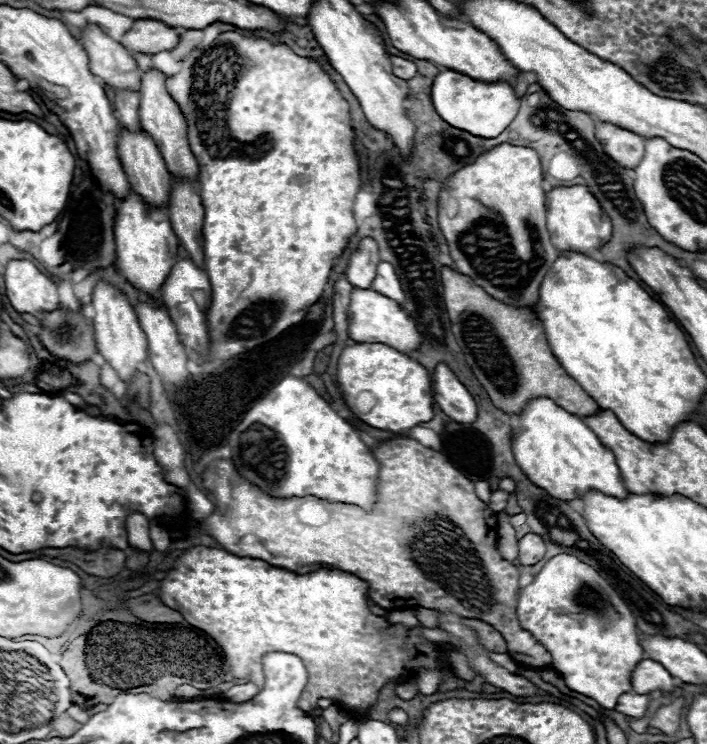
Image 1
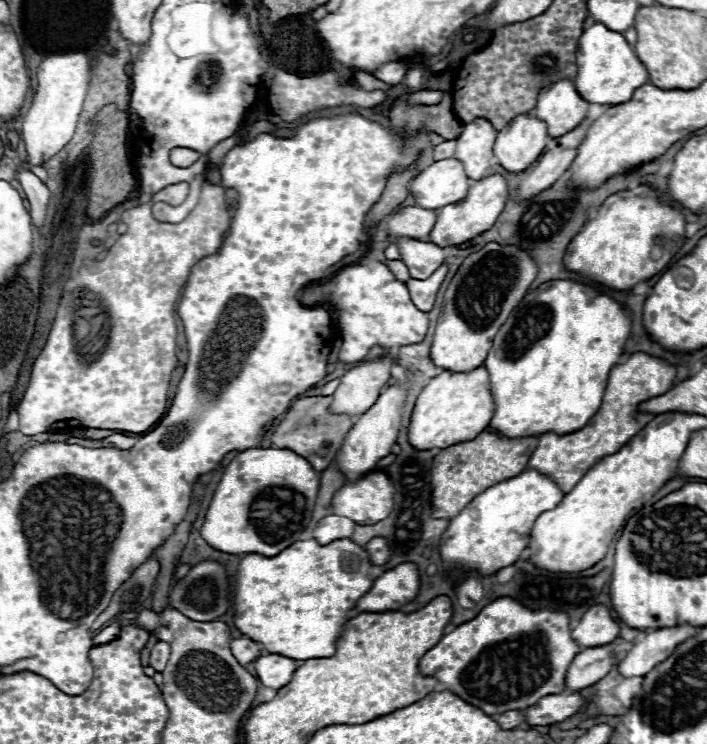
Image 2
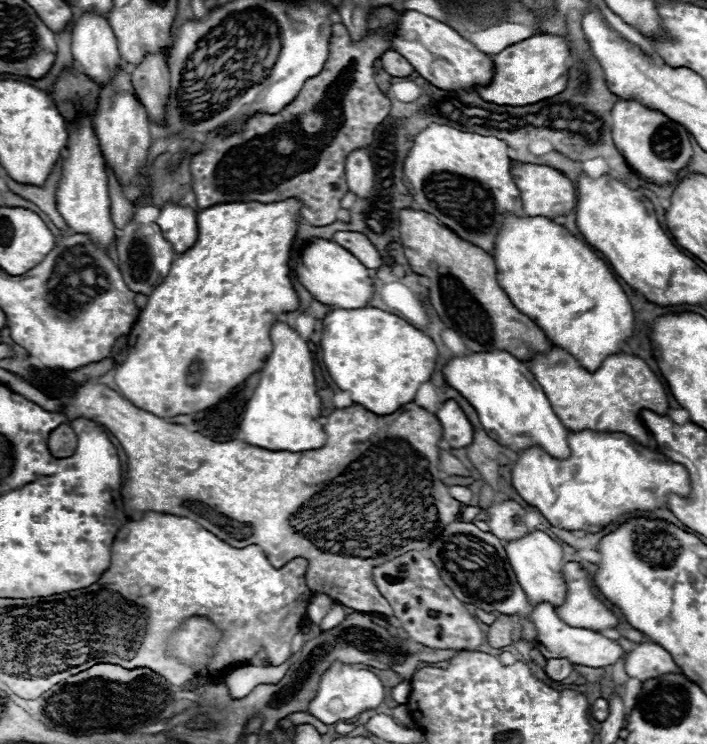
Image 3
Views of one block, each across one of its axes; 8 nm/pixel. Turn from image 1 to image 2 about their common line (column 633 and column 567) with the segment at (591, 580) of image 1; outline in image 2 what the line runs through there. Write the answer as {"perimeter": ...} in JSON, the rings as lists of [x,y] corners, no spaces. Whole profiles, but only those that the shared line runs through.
{"perimeter":[[[496,598],[482,612],[446,634],[420,660],[420,672],[436,676],[448,690],[456,692],[466,702],[482,708],[486,714],[500,714],[502,710],[528,710],[546,694],[560,694],[566,690],[566,670],[582,646],[570,636],[570,616],[560,610],[530,610],[514,598]]]}

